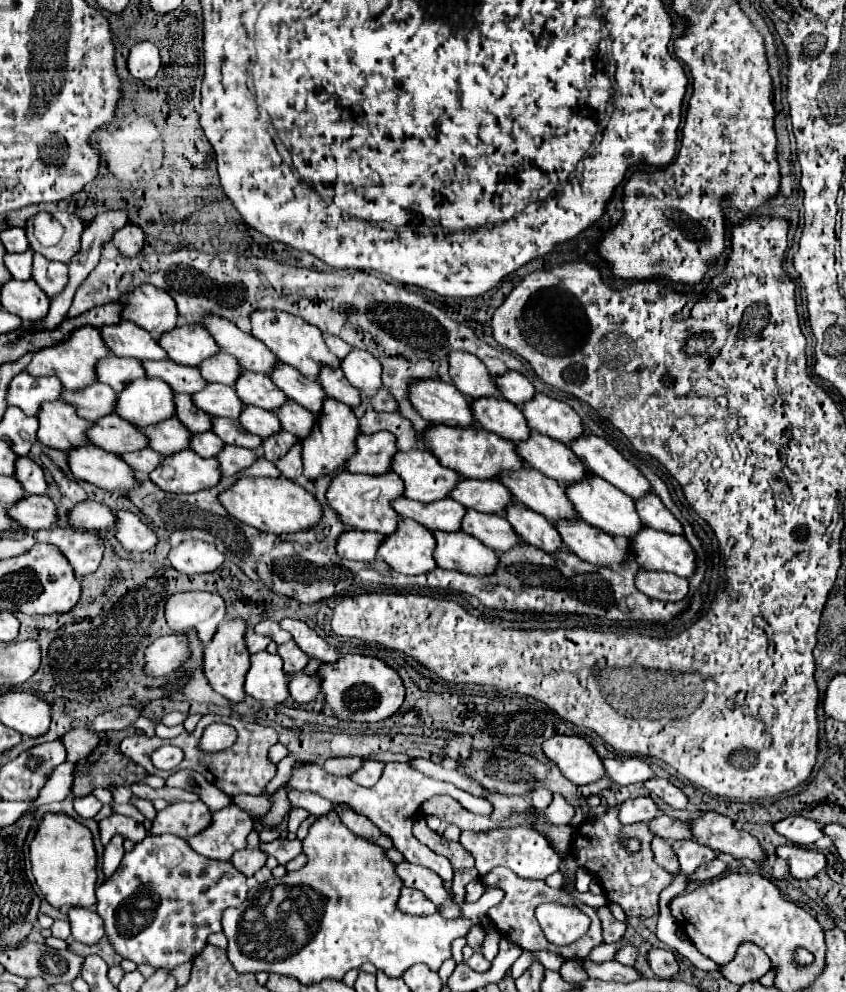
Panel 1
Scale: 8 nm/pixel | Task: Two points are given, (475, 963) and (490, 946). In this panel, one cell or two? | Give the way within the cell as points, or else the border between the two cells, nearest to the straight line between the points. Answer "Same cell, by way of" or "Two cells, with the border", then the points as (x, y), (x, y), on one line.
Two cells, with the border (480, 951), (489, 961), (492, 962)

